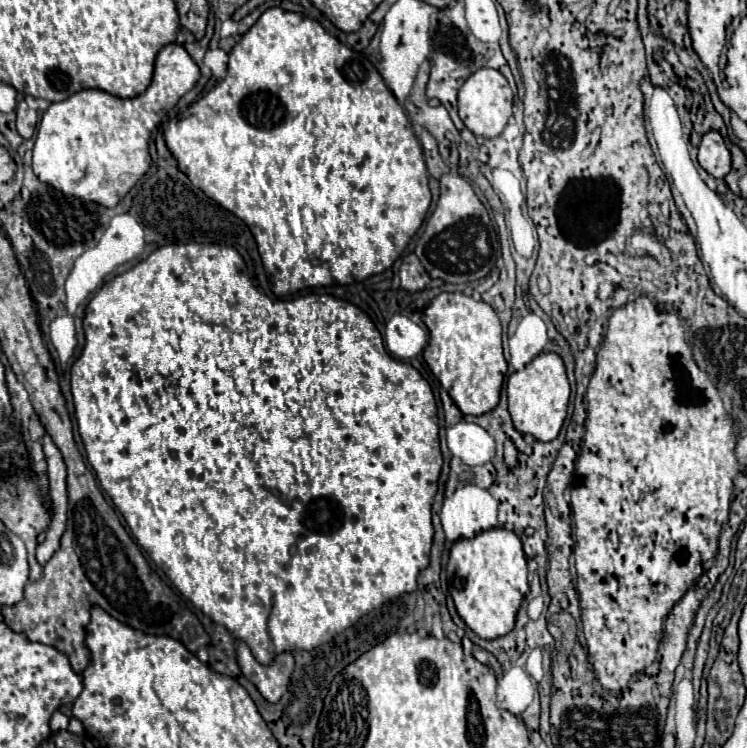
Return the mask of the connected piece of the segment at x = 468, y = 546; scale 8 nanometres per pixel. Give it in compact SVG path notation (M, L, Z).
M490 528L474 538L456 540L450 548L446 574L460 618L480 638L498 638L514 628L516 610L528 592L528 562L522 540L512 530Z

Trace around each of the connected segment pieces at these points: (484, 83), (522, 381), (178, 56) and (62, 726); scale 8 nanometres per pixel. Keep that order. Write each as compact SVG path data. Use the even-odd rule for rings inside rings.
M482 68L474 72L458 92L460 118L466 124L466 128L480 138L496 138L506 128L512 116L512 106L514 106L514 94L508 86L508 80L498 70L492 68Z
M546 352L536 356L524 370L514 372L508 378L508 410L514 422L514 428L520 434L530 434L540 442L550 442L558 436L564 418L568 414L568 398L570 384L566 378L566 370L562 358L554 352Z
M170 42L166 44L154 64L154 78L152 84L146 88L144 94L134 98L118 98L104 90L80 90L74 96L66 98L64 102L54 102L44 112L36 136L36 144L32 150L32 168L40 182L52 184L60 188L68 196L76 196L86 202L98 202L102 206L116 206L126 192L144 176L150 168L150 154L148 154L148 140L150 132L162 120L162 116L174 108L174 104L196 84L200 78L200 70L194 60L188 56L182 44Z
M58 710L52 715L49 726L53 732L65 730L68 727L69 721L70 718Z

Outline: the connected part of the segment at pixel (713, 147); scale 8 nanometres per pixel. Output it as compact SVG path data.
M710 130L704 134L698 148L698 162L714 178L724 178L730 172L730 152L718 132Z

